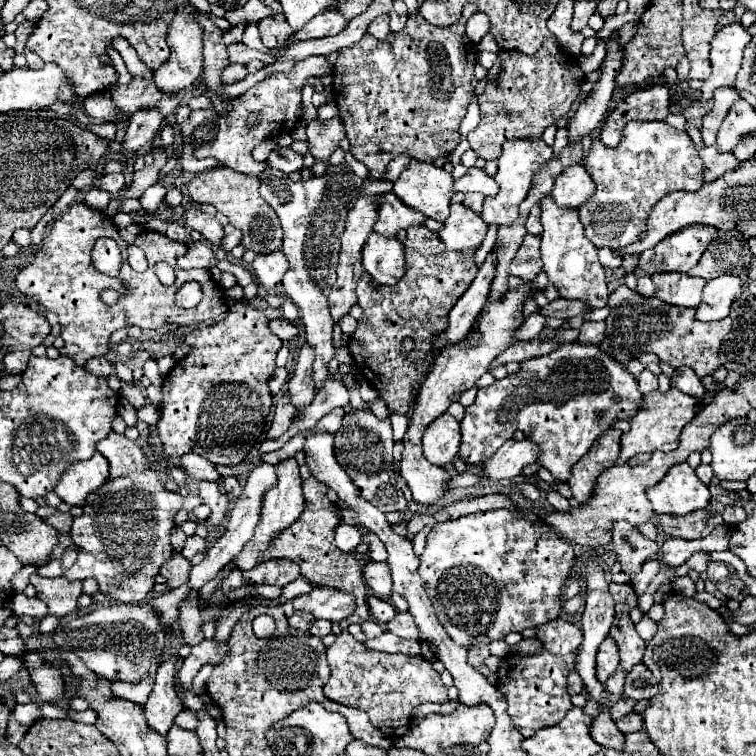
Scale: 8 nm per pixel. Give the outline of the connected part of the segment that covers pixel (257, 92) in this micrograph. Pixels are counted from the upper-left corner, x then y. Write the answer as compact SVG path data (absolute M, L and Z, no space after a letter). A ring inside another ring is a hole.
M310 56L302 62L298 62L290 72L276 72L276 74L260 80L246 94L242 94L242 96L234 98L230 104L226 104L230 114L220 114L220 130L218 130L214 144L208 146L206 150L196 150L194 158L202 160L202 158L212 156L220 164L224 164L232 170L262 176L269 166L262 165L252 158L252 148L266 138L278 138L278 136L290 134L300 118L300 102L302 102L300 92L302 92L302 86L306 84L308 76L312 76L312 74L323 76L330 70L332 70L332 66L328 66L324 56Z

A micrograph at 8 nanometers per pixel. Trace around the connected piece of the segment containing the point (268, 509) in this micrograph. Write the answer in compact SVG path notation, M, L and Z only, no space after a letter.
M286 458L286 460L278 462L274 468L278 474L278 482L272 486L272 490L268 490L262 496L262 514L260 514L258 526L254 528L254 536L250 538L250 542L242 548L242 552L234 560L238 570L250 570L250 558L258 558L268 548L272 536L276 536L282 528L288 528L290 524L294 524L298 520L298 516L302 514L304 496L302 496L302 478L298 474L298 462L294 458Z

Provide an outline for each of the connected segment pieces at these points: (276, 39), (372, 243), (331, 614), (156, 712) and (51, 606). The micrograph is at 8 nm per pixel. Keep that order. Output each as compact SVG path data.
M276 6L274 16L260 20L258 30L260 30L260 36L262 36L262 44L266 48L284 46L284 42L294 34L294 30L290 30L290 26L286 26L286 18L284 18L284 14L278 6Z
M370 234L362 248L362 264L370 276L380 284L396 284L406 272L404 244L394 238L382 238L382 234Z
M316 586L310 594L296 596L294 608L308 610L310 614L314 614L314 618L340 622L356 610L356 596L336 590L336 588Z
M172 658L168 662L164 662L158 672L156 672L156 686L148 698L148 702L144 704L144 714L146 714L146 724L166 736L166 732L170 730L170 726L174 724L174 718L180 710L184 710L184 706L174 700L176 698L176 690L174 690L174 672L178 670L178 664L182 660L180 658Z
M38 574L30 576L30 584L36 588L36 596L48 604L48 612L64 618L78 610L78 596L82 594L82 582L70 582L64 576L42 578Z

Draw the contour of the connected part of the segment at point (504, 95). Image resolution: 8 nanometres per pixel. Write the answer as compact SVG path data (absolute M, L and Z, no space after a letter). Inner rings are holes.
M556 38L542 42L538 52L532 56L500 50L498 60L502 72L488 82L486 90L478 98L482 120L468 134L470 148L484 160L498 160L506 140L538 138L538 134L542 134L550 124L564 118L584 82L584 72L580 70L578 58L566 54L566 50L558 46Z

